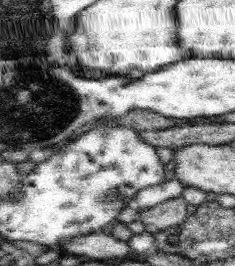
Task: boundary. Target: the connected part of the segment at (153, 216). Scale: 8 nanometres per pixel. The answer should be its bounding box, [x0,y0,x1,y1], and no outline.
[138,196,186,234]

